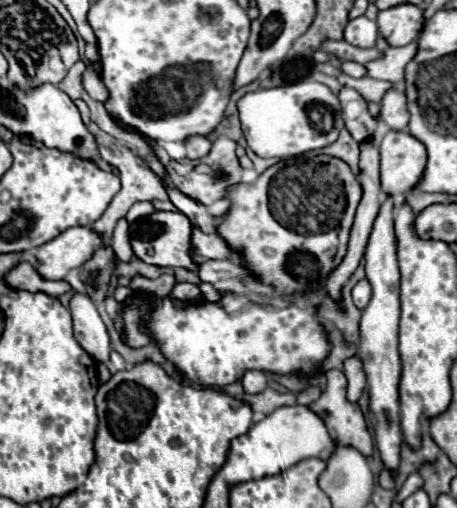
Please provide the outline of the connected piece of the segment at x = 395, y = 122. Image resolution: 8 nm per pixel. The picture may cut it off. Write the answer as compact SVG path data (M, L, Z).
M390 87L380 103L380 119L388 123L390 129L406 129L410 113L406 109L406 93L398 87Z

